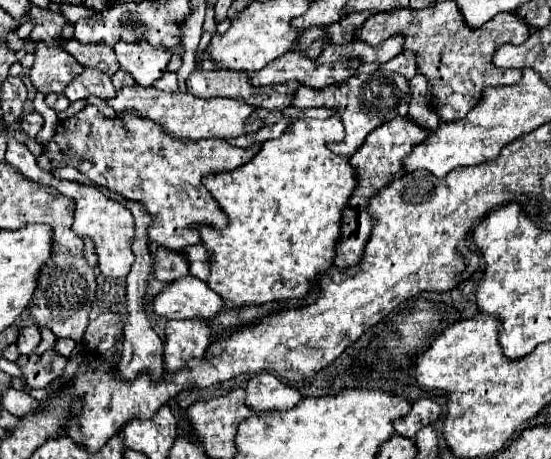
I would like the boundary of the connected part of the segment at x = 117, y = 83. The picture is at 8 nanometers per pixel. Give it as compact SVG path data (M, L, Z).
M120 69L120 71L117 71L111 77L111 81L113 82L113 85L117 91L122 87L132 86L135 84L135 80L133 79L132 75L122 69Z

